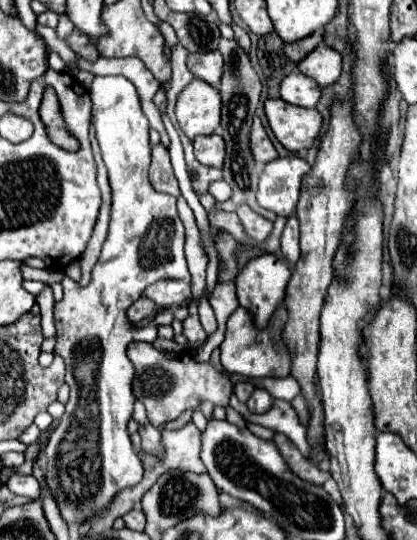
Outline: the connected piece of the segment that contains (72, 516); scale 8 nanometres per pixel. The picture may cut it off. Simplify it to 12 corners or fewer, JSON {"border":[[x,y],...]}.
{"border":[[123,76],[89,86],[113,190],[87,288],[55,304],[71,398],[47,456],[65,522],[143,478],[125,310],[191,284],[175,196]]}

